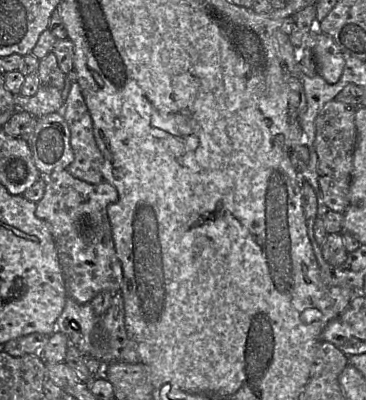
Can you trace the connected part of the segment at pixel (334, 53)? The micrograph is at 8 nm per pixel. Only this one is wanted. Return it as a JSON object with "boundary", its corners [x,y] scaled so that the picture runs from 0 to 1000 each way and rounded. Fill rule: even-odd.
{"boundary":[[[872,83],[855,138],[874,185],[899,210],[921,208],[937,183],[943,150],[910,95]]]}

